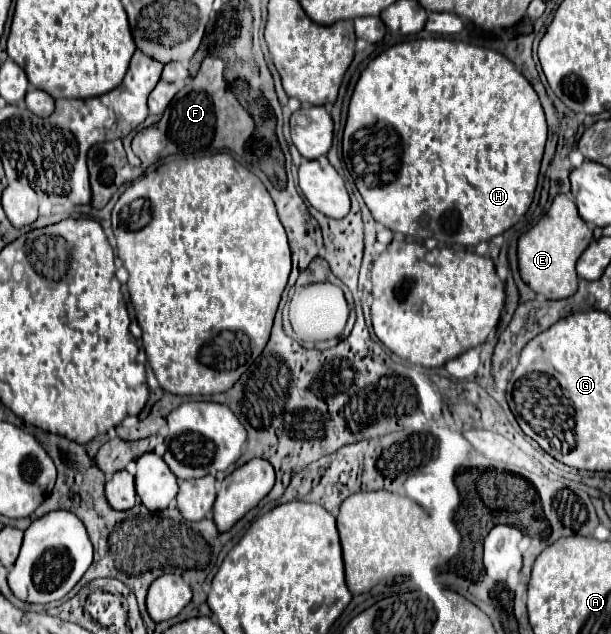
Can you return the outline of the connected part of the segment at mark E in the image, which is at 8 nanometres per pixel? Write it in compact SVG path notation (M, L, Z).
M556 195L550 211L518 239L518 265L526 285L548 299L566 299L578 289L576 261L594 239L588 223L578 215L576 203L568 195Z

